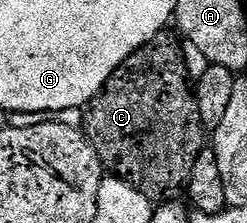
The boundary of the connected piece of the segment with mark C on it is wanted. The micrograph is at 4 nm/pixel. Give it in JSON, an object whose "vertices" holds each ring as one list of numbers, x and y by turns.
{"vertices":[[161,35,129,55,112,72,99,93,88,102,82,128,109,174,130,183,134,191,142,191,142,195,153,203,177,200,188,184,190,171,194,171,194,159,198,159,206,147,206,130,198,111,193,82,183,61,181,42]]}

